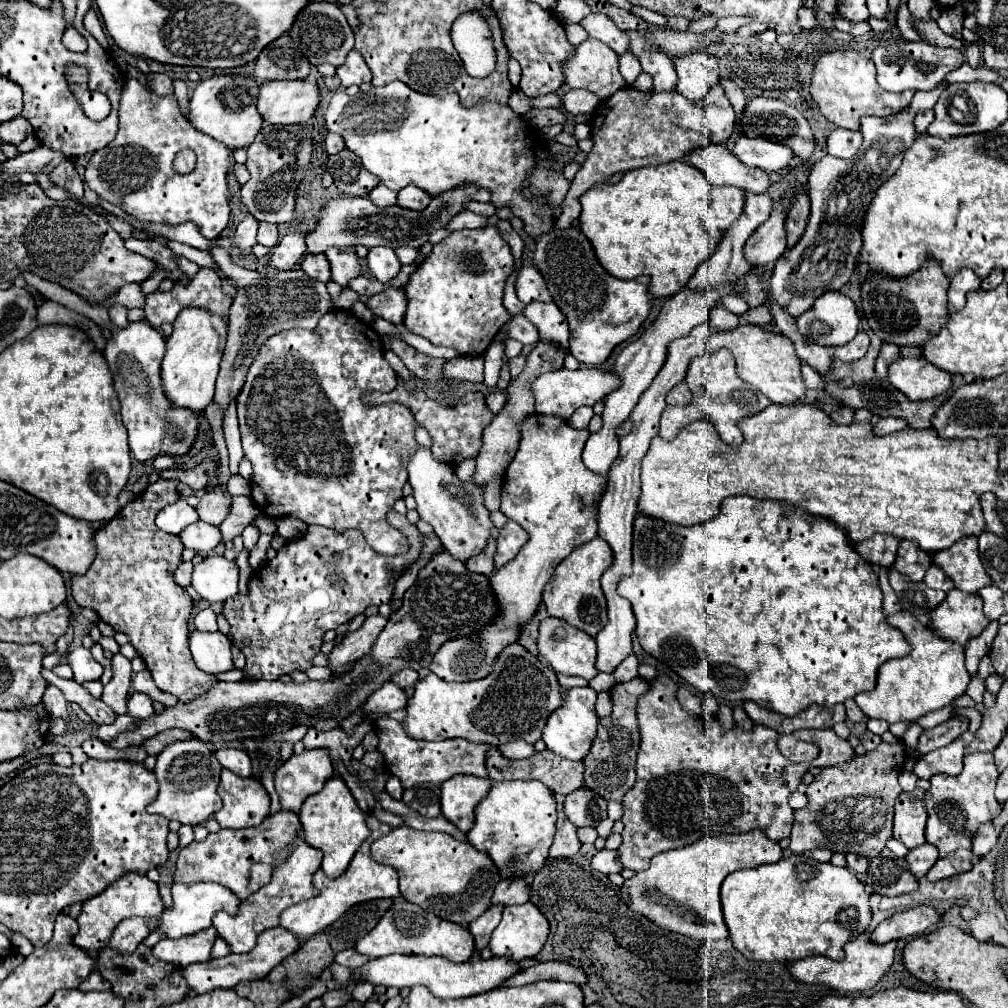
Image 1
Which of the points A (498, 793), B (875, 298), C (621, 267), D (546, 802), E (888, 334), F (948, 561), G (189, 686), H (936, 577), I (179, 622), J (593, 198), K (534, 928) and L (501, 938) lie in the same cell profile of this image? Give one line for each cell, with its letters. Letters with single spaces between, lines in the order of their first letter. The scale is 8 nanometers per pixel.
A D
B E
C J
F
G I
H
K L

